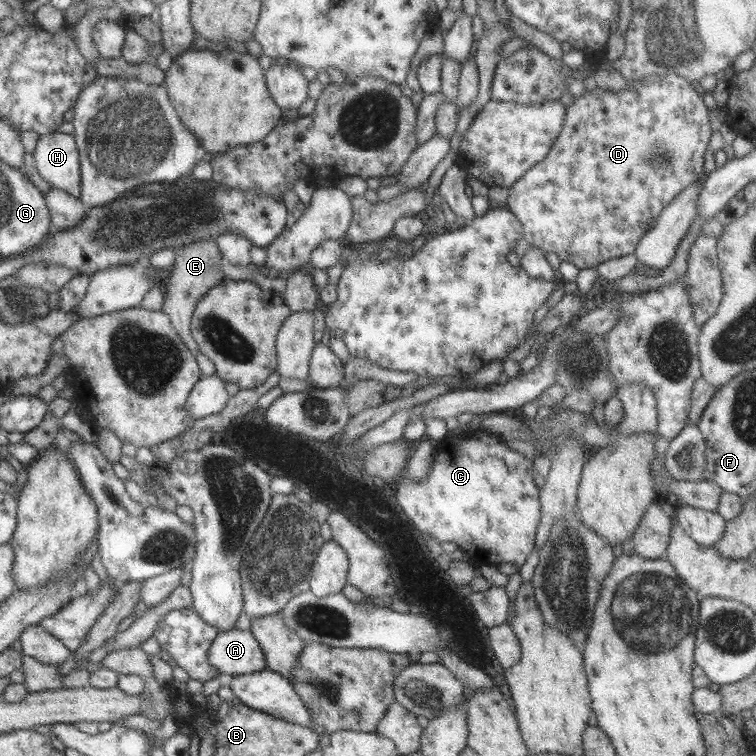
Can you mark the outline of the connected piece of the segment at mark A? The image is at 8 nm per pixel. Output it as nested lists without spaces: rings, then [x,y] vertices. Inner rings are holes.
[[[236,627],[218,633],[210,645],[209,661],[219,670],[222,678],[258,672],[267,668],[266,655],[253,632]]]

